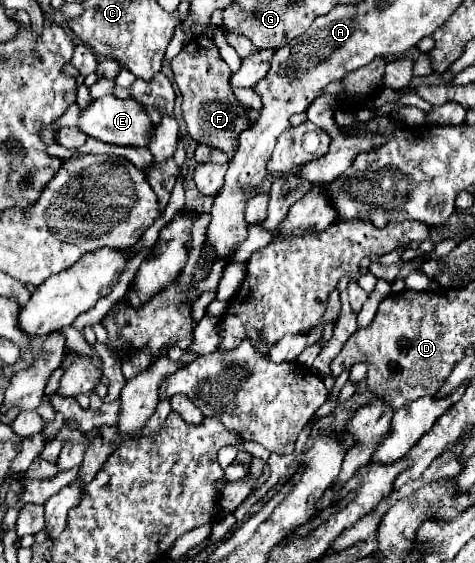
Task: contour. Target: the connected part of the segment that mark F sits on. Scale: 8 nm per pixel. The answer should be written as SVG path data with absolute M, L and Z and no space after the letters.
M198 37L196 41L184 45L184 49L170 61L170 65L174 81L182 93L182 115L188 127L188 135L198 145L224 151L228 159L232 159L232 155L236 153L240 131L252 127L252 121L246 115L248 107L244 105L242 115L242 105L236 101L232 89L228 87L230 67L226 65L226 61L222 61L214 41L208 37Z

